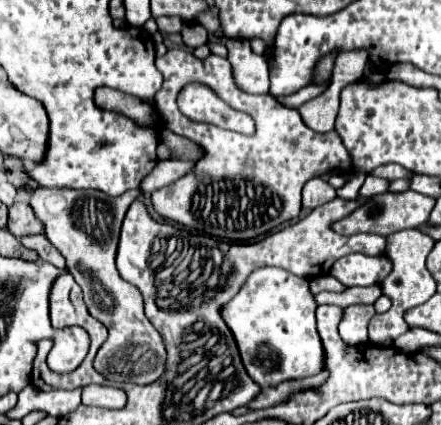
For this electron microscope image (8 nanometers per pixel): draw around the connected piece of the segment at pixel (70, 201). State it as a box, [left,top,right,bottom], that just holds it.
[29,189,167,385]

